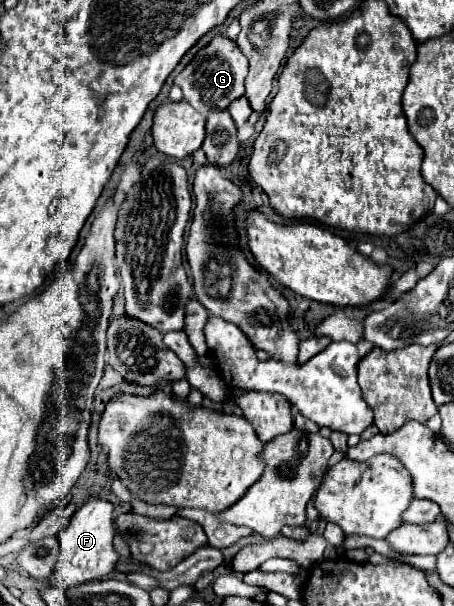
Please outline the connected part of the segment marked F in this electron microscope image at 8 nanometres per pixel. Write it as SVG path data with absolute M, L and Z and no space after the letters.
M87 496L81 508L73 514L71 522L63 528L58 540L63 552L61 560L57 564L57 570L51 578L55 588L71 588L89 580L101 580L107 574L115 570L115 564L119 560L113 538L117 530L113 524L113 504L109 500L101 500L97 496Z

